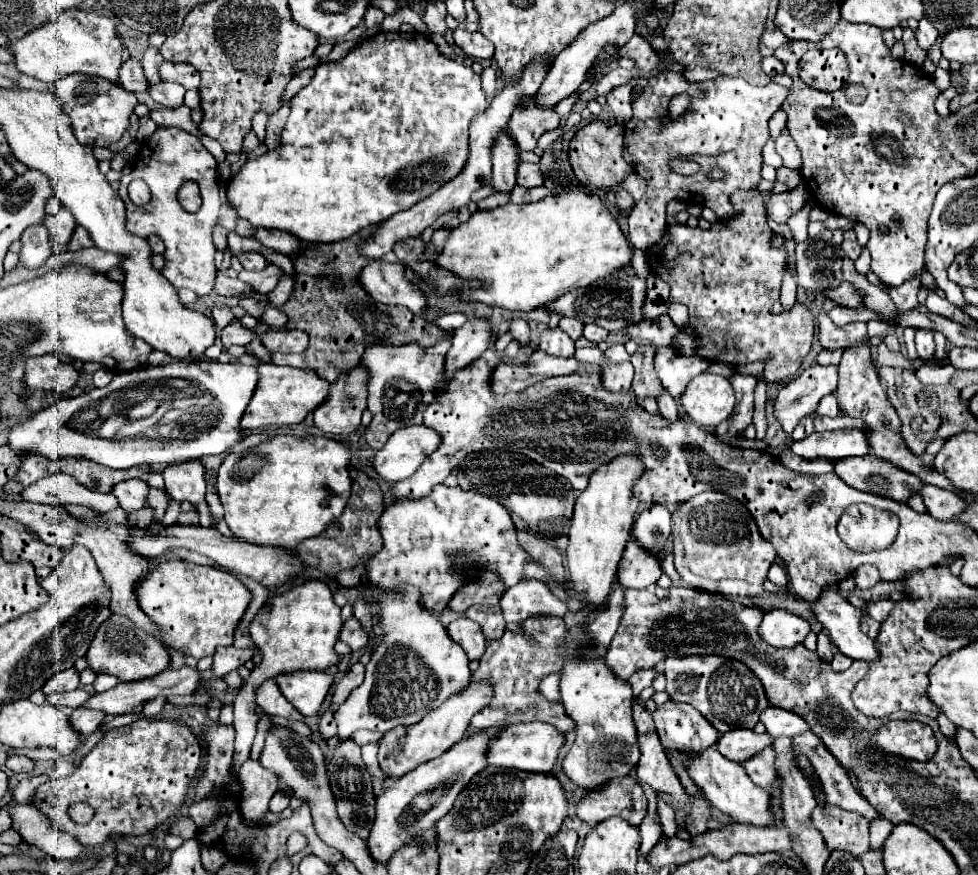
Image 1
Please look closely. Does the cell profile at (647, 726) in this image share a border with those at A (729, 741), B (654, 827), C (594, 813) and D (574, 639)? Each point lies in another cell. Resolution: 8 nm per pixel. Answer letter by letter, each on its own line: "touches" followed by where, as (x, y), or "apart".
A: apart
B: apart
C: touches (638, 780)
D: touches (637, 735)

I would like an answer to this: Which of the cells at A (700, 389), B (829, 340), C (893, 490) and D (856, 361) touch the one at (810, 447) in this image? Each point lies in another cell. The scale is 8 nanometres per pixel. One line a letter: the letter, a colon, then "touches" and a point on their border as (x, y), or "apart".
A: apart
B: apart
C: touches (851, 456)
D: touches (868, 441)

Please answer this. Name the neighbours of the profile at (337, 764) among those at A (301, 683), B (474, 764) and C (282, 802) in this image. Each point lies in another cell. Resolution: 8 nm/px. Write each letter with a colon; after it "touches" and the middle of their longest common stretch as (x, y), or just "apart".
A: apart
B: touches (374, 817)
C: apart

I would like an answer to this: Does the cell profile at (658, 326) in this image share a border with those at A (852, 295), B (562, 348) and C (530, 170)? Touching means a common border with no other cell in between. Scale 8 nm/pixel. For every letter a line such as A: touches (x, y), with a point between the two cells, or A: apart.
A: apart
B: apart
C: apart

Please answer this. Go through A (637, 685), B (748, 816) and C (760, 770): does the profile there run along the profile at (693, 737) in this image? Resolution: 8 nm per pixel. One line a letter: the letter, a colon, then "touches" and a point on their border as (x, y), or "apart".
A: apart
B: touches (700, 754)
C: apart

